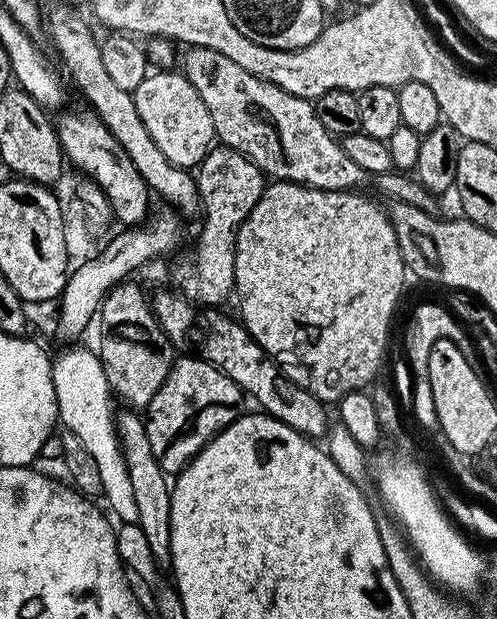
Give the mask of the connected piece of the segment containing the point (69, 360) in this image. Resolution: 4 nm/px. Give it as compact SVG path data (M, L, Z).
M80 345L71 346L74 348L62 352L53 360L52 376L59 422L72 431L79 446L86 449L98 465L103 487L101 494L103 498L106 497L113 511L111 514L116 514L119 522L138 523L138 505L116 431L116 415L110 407L109 399L112 399L112 392L108 378L105 377L103 360L99 354L76 346Z

